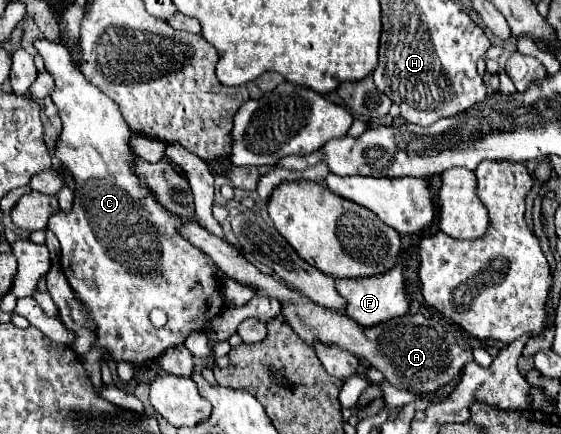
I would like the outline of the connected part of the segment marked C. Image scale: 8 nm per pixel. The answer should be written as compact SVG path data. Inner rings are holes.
M34 40L34 48L44 58L46 72L50 72L54 78L54 90L50 96L58 106L58 114L64 126L58 138L60 142L56 142L56 156L60 158L62 166L72 172L76 180L72 210L58 210L56 214L52 214L48 218L48 230L52 230L60 240L60 260L66 280L70 282L76 296L90 308L92 318L98 324L98 340L94 342L92 350L82 358L82 362L96 390L100 390L100 360L104 358L102 350L110 352L110 356L116 362L126 360L134 366L140 366L152 358L158 358L160 352L164 352L166 348L184 344L192 330L204 330L208 320L222 312L224 298L220 294L220 284L216 280L216 264L208 256L204 256L204 252L188 244L188 240L178 236L178 226L182 224L182 220L170 214L174 212L184 218L190 216L192 192L188 180L180 176L176 166L172 166L166 158L148 164L132 154L128 146L132 132L124 122L118 106L96 86L92 86L76 66L72 66L72 56L62 44L56 44L52 40ZM154 308L162 308L168 316L168 322L162 328L154 328L154 324L148 318Z

